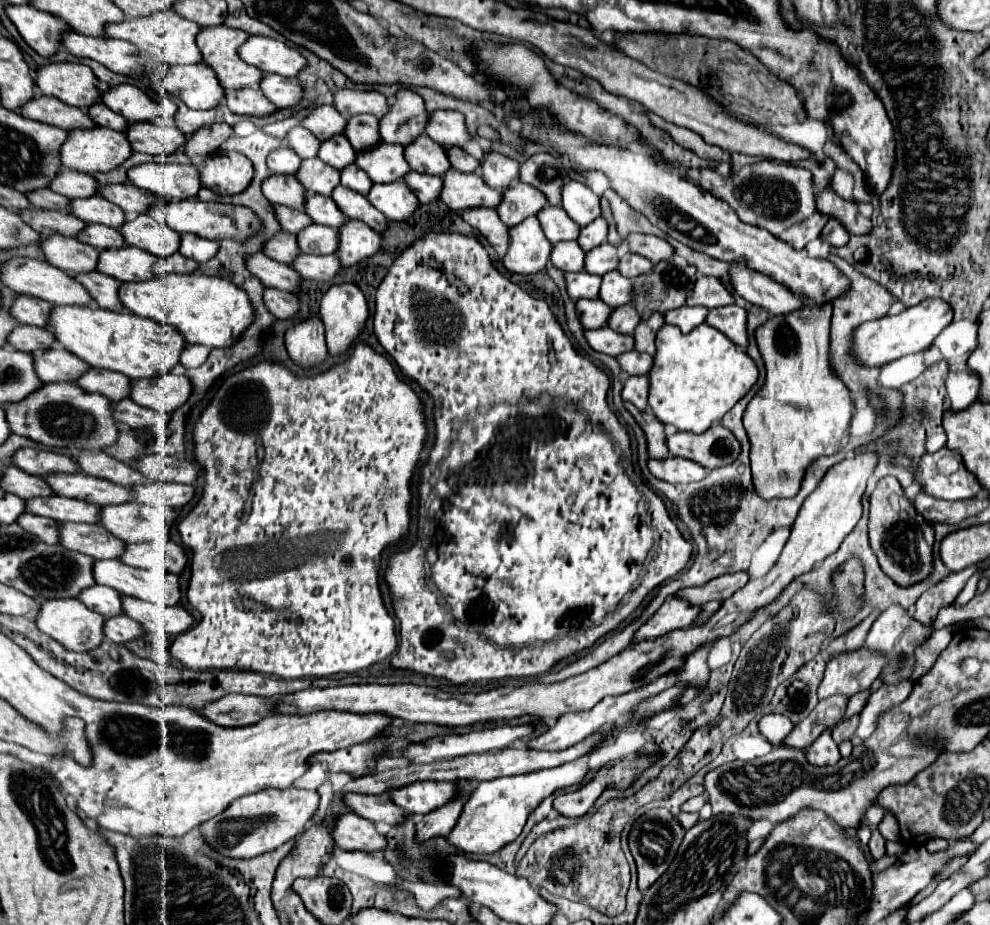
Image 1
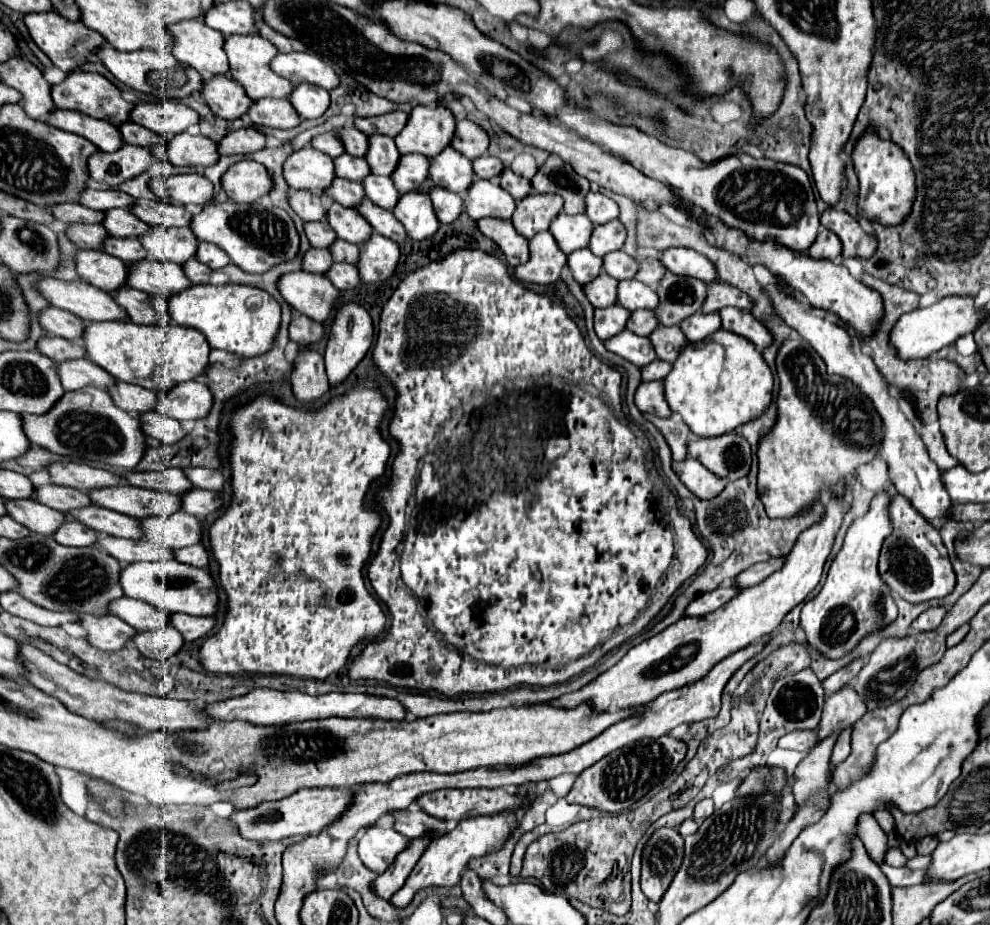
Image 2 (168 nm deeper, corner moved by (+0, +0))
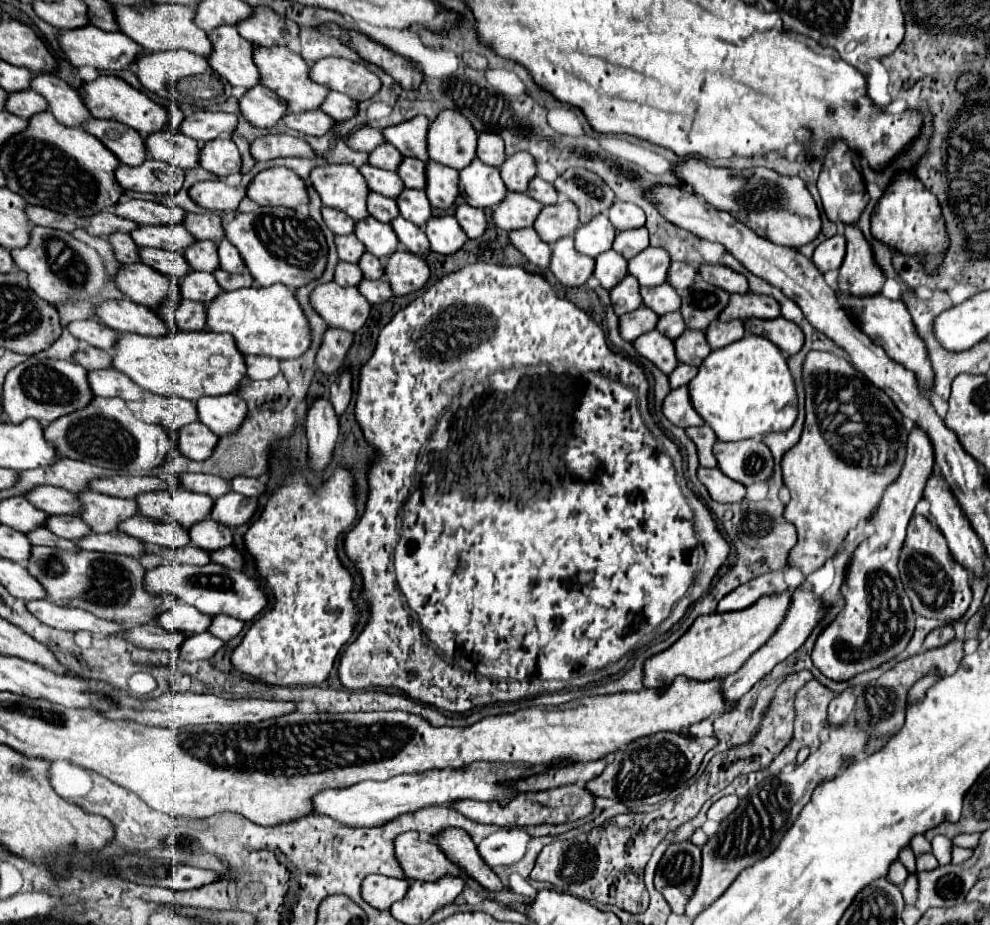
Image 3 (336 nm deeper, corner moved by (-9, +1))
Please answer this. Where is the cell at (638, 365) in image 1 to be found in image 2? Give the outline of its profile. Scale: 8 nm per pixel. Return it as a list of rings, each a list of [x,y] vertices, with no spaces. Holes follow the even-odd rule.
[[[656,359],[650,365],[642,367],[642,381],[662,381],[664,375],[668,375],[668,371],[672,371],[672,363]]]

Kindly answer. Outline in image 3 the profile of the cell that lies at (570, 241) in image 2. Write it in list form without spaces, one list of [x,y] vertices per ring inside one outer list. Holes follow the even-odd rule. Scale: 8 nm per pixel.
[[[599,214],[589,224],[579,226],[573,238],[575,238],[577,252],[595,258],[597,254],[611,248],[613,238],[615,238],[615,228],[609,222],[607,214]]]

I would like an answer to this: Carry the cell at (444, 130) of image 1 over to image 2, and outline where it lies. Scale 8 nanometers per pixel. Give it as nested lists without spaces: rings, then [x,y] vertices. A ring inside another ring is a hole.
[[[458,121],[452,147],[468,159],[482,157],[490,145],[488,133],[472,121]]]

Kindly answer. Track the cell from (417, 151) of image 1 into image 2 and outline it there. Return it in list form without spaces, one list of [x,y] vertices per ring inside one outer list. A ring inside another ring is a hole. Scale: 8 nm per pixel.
[[[446,147],[440,155],[430,159],[430,179],[438,187],[446,187],[452,193],[466,193],[476,181],[476,173],[472,171],[470,159],[452,147]]]

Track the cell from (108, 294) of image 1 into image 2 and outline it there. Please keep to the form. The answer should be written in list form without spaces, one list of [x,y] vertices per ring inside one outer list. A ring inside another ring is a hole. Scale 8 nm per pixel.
[[[124,287],[120,291],[112,291],[112,297],[116,299],[116,303],[120,307],[124,307],[128,311],[132,323],[138,323],[138,325],[168,325],[168,323],[172,323],[172,319],[168,319],[168,313],[160,315],[152,307],[152,297],[144,291]]]

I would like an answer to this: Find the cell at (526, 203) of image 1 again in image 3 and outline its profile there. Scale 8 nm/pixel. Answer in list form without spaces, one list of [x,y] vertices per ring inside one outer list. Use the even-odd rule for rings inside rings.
[[[559,200],[557,204],[543,206],[539,216],[533,222],[533,228],[537,230],[539,238],[547,244],[553,244],[557,238],[573,236],[573,230],[577,230],[577,206],[569,200]]]

